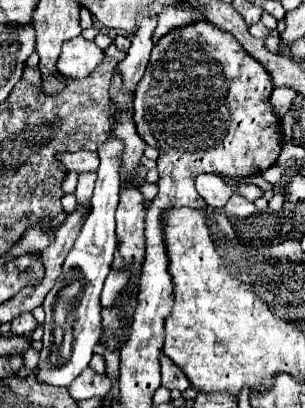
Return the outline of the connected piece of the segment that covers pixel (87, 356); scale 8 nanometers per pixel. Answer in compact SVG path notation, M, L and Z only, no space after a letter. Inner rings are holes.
M109 138L103 146L99 146L97 154L101 164L97 168L95 190L91 198L91 212L63 262L63 272L57 278L55 286L45 296L45 336L43 348L39 352L39 382L47 382L51 386L69 386L89 364L93 356L93 348L101 336L101 304L99 296L103 290L103 282L113 264L113 252L117 246L115 238L115 208L119 204L119 164L121 164L123 142L117 138ZM65 316L71 316L73 322L65 328L55 322L63 322Z

